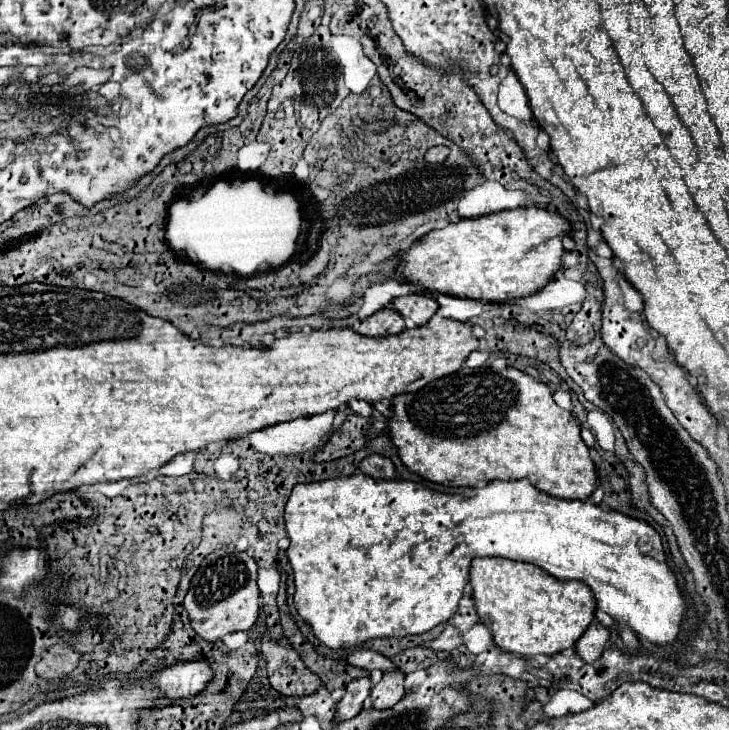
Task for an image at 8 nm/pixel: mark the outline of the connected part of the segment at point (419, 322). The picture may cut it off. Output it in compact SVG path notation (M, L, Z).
M409 294L409 296L401 296L399 300L395 300L391 304L403 318L411 318L415 322L415 326L425 326L431 316L437 312L437 302L431 296L425 294Z

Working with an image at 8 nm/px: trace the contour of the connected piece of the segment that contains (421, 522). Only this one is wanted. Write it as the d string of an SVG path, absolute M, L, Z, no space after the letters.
M355 474L355 476L339 476L323 482L311 482L311 484L297 484L289 496L287 508L285 508L285 524L287 524L287 534L291 538L291 546L287 550L287 558L293 566L295 572L295 606L301 614L301 618L315 630L315 636L331 650L351 650L361 642L373 640L373 638L385 638L385 636L409 636L409 634L423 634L431 628L435 628L441 622L447 622L455 612L459 598L463 596L463 588L469 582L469 568L471 560L475 556L501 556L509 560L519 560L519 562L529 562L551 576L559 580L583 580L587 586L591 586L595 598L597 598L597 608L607 612L611 618L617 622L625 624L631 628L635 634L645 636L653 644L671 644L681 632L681 620L685 614L685 602L683 596L677 588L675 574L667 566L667 558L663 552L661 536L647 524L635 518L629 518L621 512L609 512L603 510L595 504L587 504L581 500L559 500L551 498L549 494L543 494L531 486L529 480L499 480L499 482L489 482L487 488L475 488L471 496L461 496L461 494L443 494L435 492L429 488L423 488L417 482L411 480L375 480L365 474Z

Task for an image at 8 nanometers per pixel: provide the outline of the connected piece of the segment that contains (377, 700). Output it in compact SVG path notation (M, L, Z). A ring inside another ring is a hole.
M401 670L385 672L383 678L379 680L379 684L373 686L373 690L371 690L371 706L379 708L379 710L395 706L401 700L401 696L405 694L403 680L405 680L405 674Z

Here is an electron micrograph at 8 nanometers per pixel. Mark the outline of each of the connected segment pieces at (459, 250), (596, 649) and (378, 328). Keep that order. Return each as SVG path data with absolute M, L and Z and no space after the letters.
M537 206L451 222L441 230L431 230L421 236L401 256L401 276L431 294L437 292L481 302L525 298L541 290L553 280L555 270L561 268L561 256L565 252L563 238L569 230L569 222L557 212L547 212Z
M593 620L585 630L585 634L577 640L575 650L585 662L595 662L603 654L607 640L609 640L609 630L601 622Z
M383 308L375 312L375 316L369 316L367 320L361 320L359 334L363 336L393 336L405 330L403 318L393 308Z

